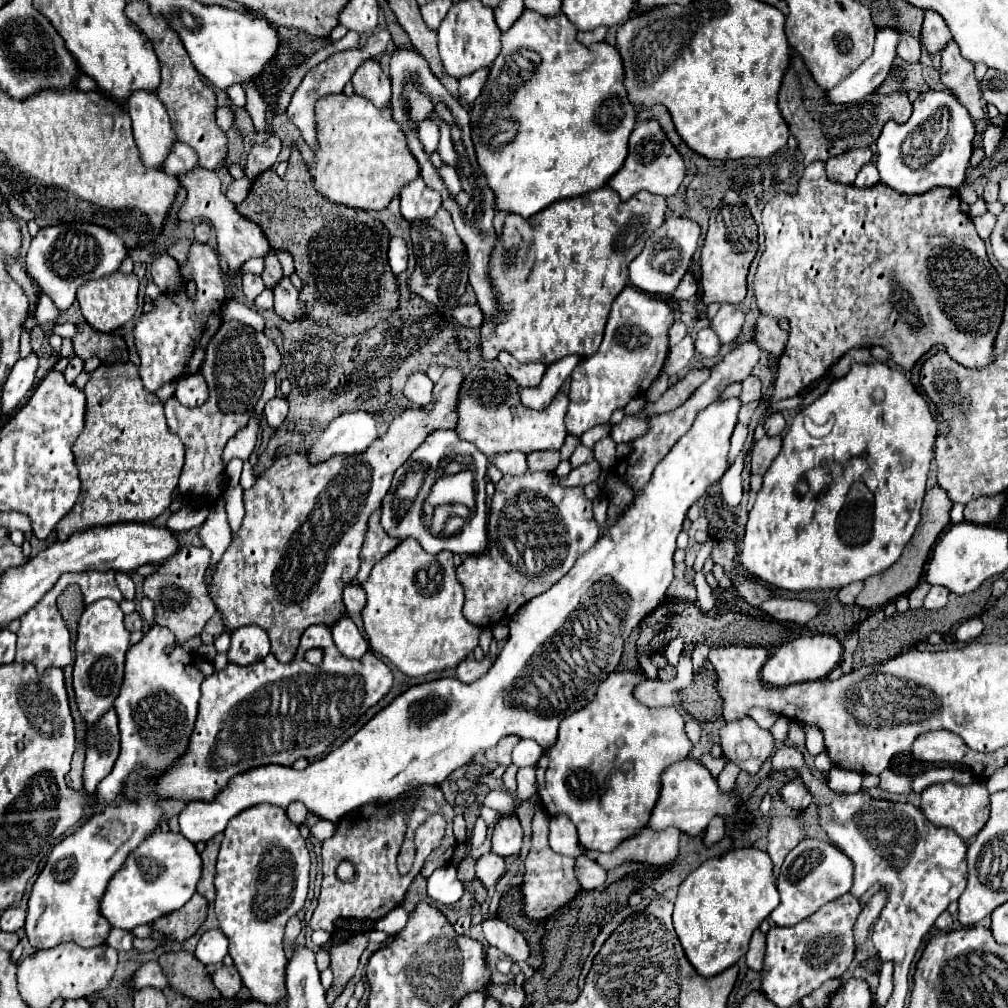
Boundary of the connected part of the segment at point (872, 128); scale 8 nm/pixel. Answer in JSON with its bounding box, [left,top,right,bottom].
[780,54,912,164]

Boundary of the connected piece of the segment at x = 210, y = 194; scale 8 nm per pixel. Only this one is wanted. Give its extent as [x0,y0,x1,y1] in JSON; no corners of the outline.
[178,166,270,278]

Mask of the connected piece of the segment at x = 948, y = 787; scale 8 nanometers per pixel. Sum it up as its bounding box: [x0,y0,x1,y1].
[920,782,990,842]

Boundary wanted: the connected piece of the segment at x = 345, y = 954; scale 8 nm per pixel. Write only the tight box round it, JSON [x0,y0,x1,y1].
[326,934,368,1004]

